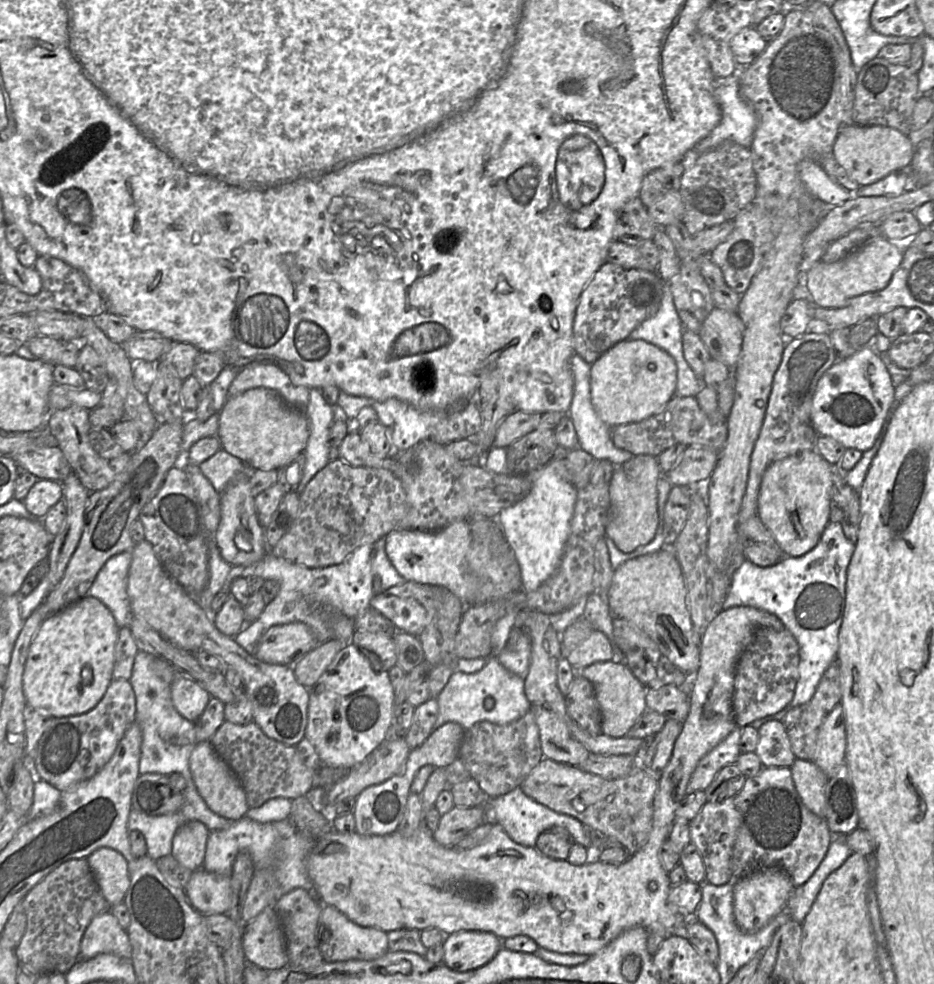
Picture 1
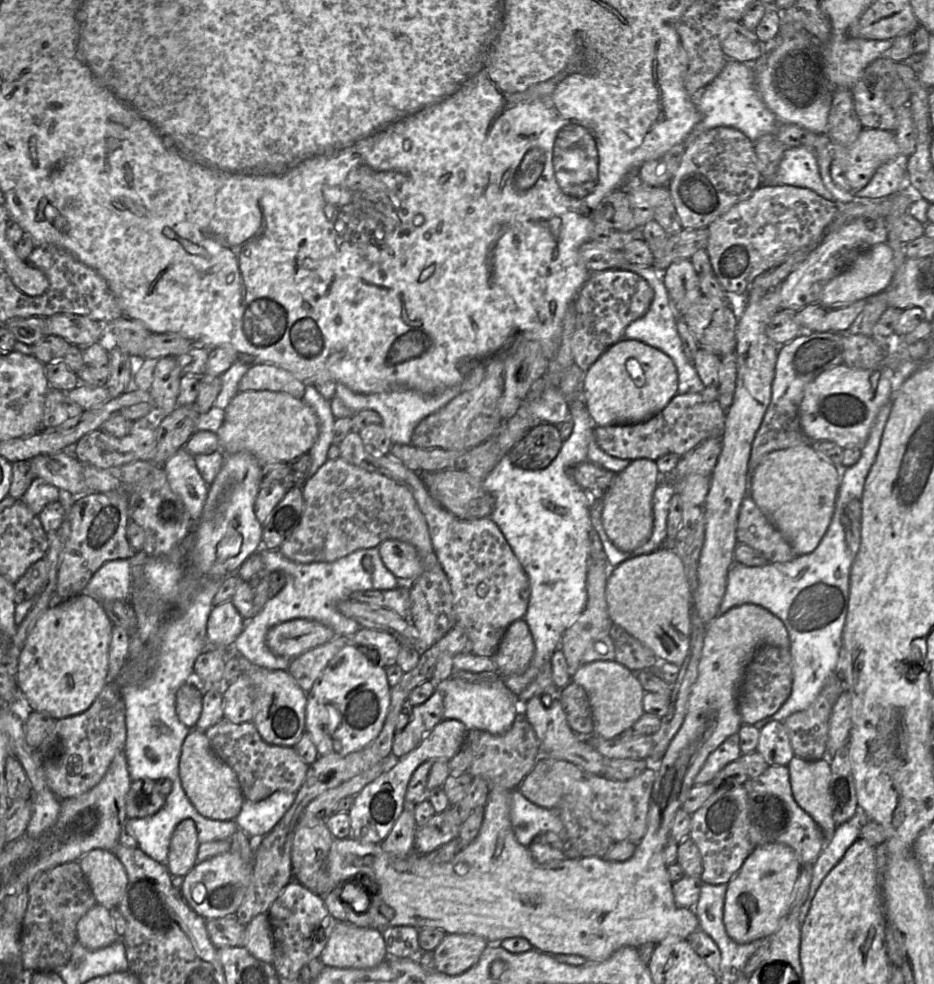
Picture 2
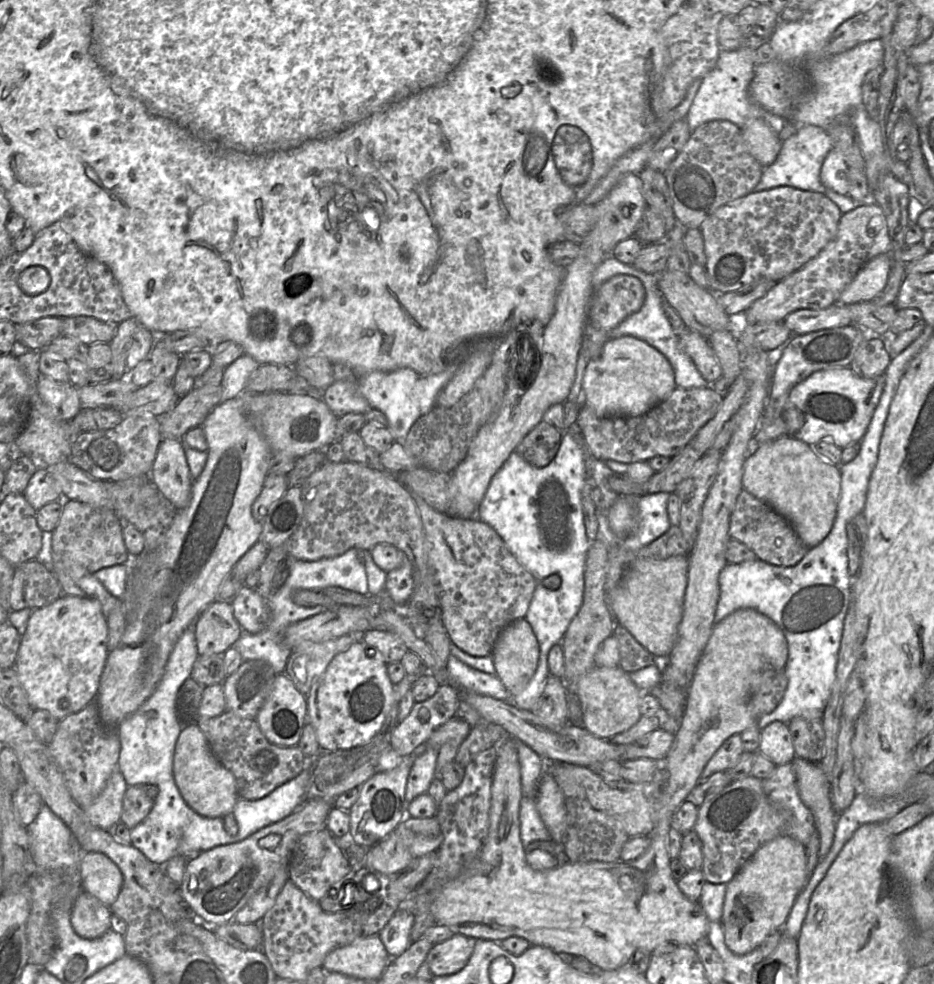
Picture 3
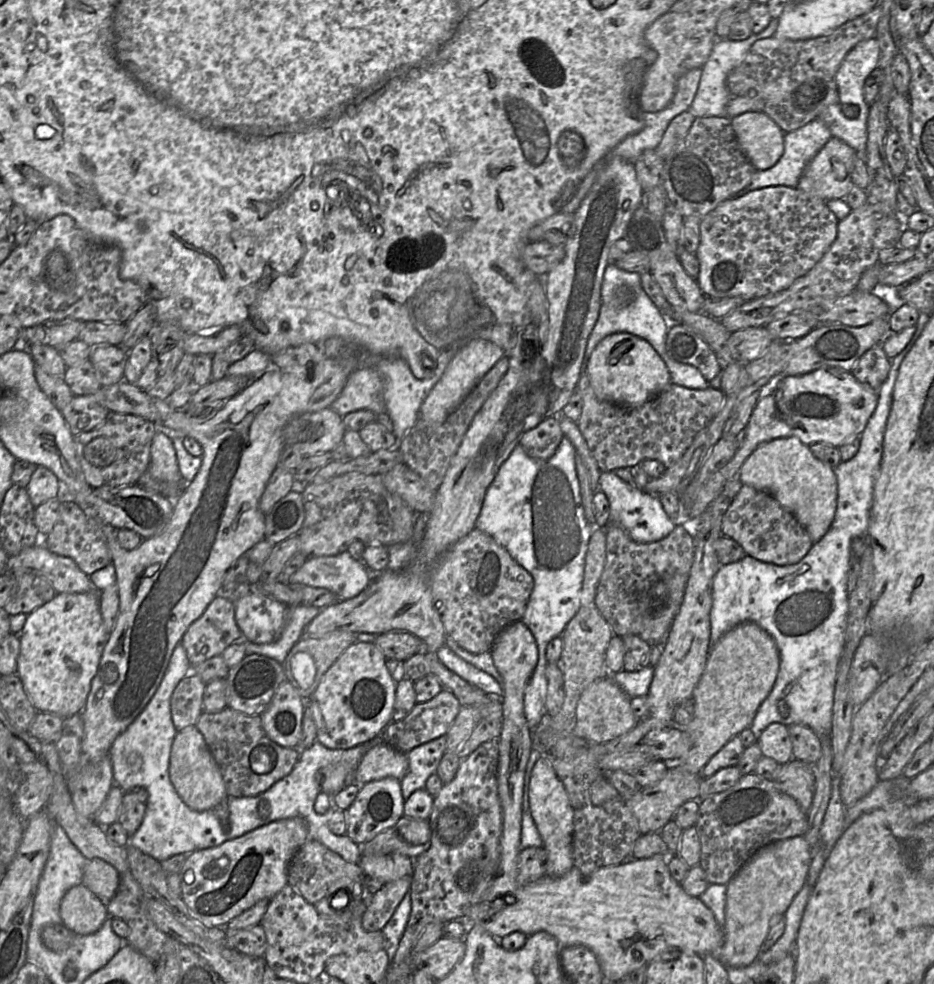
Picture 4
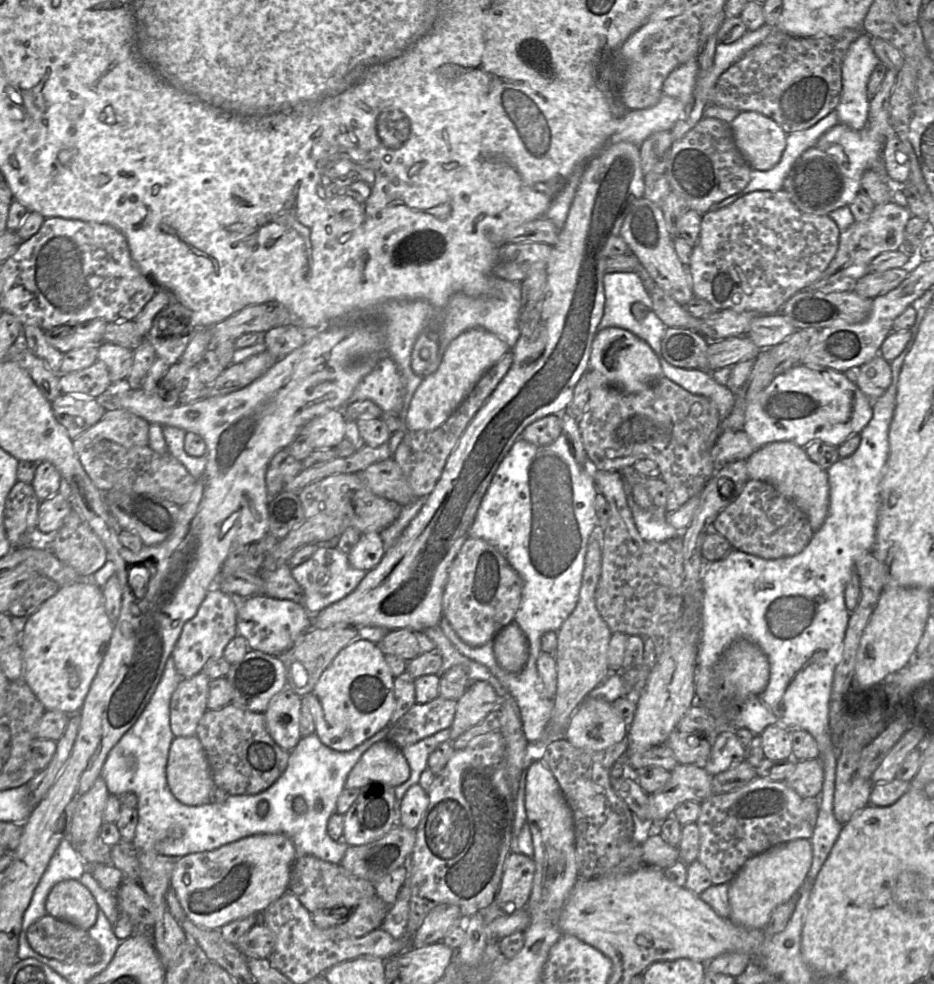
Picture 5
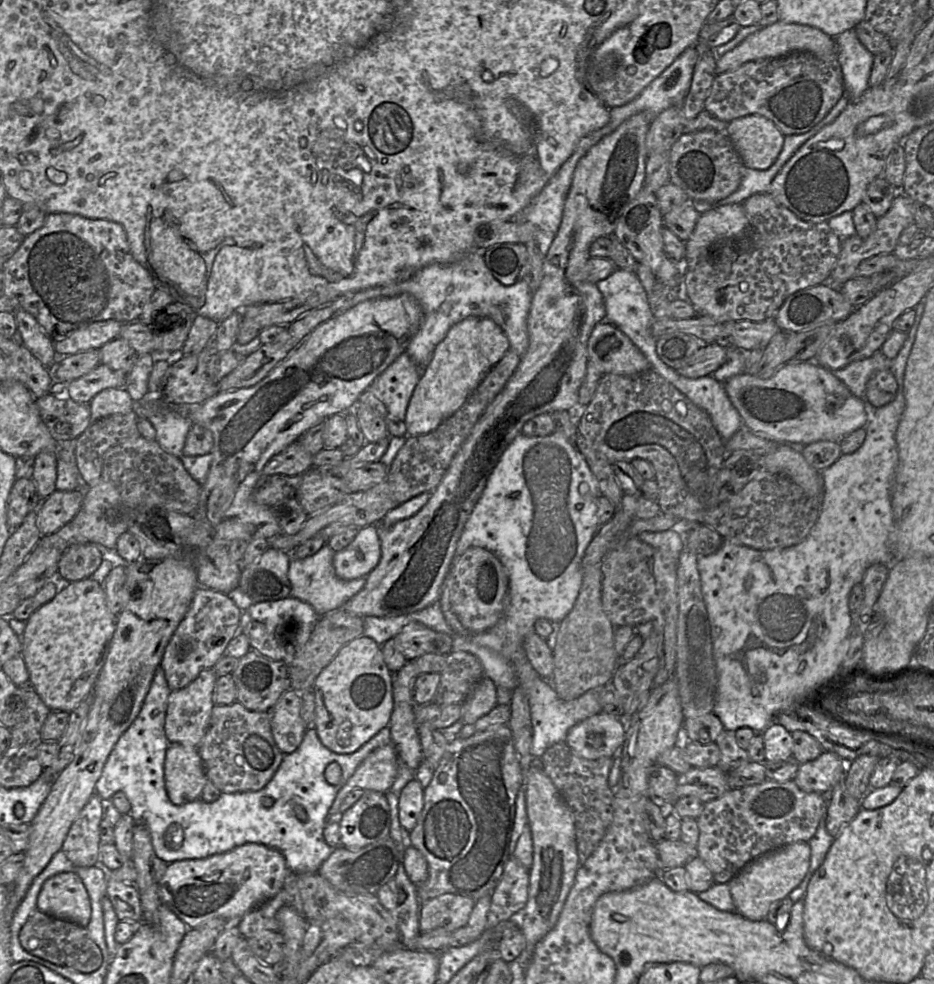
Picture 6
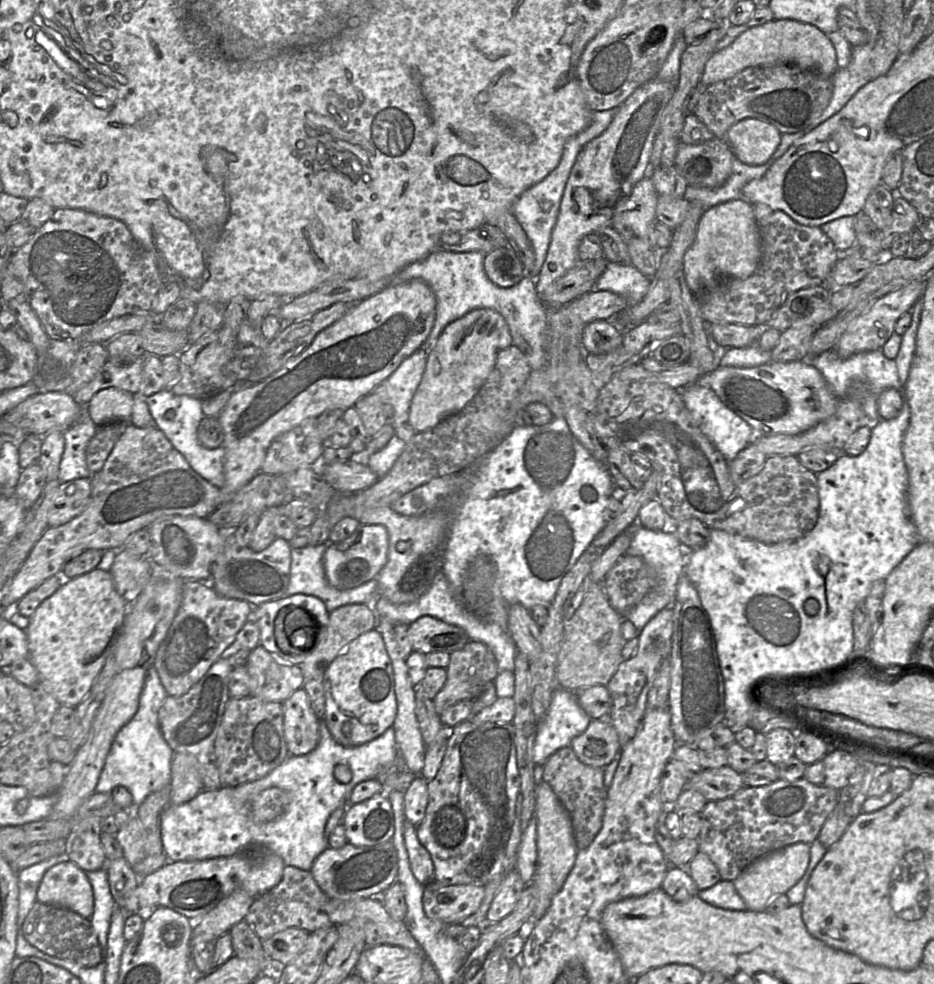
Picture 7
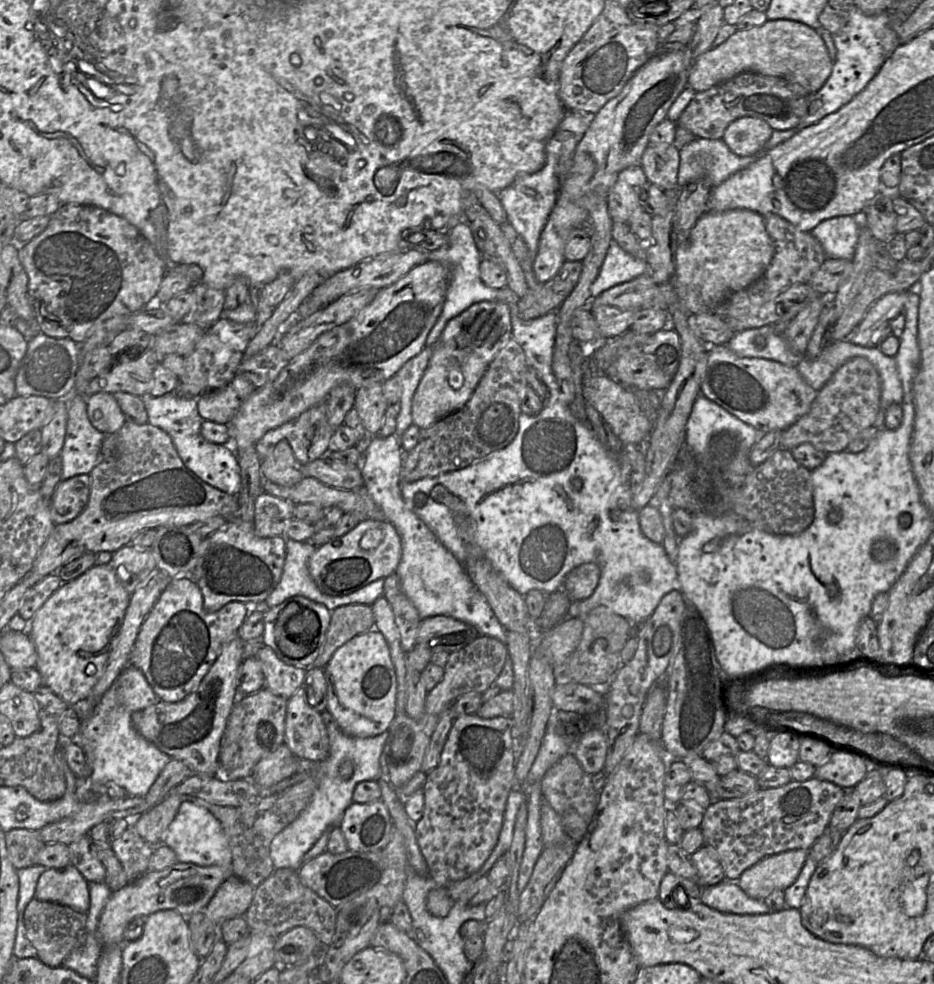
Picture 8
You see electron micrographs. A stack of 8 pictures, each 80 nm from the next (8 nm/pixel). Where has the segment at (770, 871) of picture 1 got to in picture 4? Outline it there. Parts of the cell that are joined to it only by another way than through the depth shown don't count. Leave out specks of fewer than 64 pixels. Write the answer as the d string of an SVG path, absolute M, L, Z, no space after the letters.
M804 835L776 840L758 849L728 882L726 892L725 923L723 926L724 941L720 950L718 951L718 953L716 953L716 957L725 967L744 967L748 966L757 959L758 955L762 951L763 943L767 937L771 918L776 914L785 914L796 894L802 889L802 887L806 883L811 860L812 850Z

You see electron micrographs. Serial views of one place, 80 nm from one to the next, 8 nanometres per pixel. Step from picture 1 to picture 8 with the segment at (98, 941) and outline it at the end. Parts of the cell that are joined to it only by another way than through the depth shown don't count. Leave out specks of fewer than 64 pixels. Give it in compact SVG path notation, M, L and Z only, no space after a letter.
M72 864L64 868L47 868L38 879L35 898L87 913L90 905L89 882Z

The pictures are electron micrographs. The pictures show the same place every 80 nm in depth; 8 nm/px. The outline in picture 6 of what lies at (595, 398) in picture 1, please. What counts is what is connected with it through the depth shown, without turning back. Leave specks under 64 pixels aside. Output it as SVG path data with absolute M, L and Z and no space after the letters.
M600 322L587 344L588 360L603 374L634 376L651 369L641 350L619 328Z

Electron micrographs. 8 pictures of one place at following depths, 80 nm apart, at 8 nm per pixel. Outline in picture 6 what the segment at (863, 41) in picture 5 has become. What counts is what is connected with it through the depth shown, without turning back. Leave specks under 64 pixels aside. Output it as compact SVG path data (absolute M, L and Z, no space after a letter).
M847 30L833 38L837 45L845 94L850 102L858 100L870 87L874 55L859 41L854 30Z

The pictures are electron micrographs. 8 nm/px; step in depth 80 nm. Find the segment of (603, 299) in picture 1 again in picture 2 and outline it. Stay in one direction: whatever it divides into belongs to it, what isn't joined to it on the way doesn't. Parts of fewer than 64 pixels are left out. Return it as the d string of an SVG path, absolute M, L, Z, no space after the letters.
M620 268L591 272L575 298L575 328L571 338L574 362L583 370L588 368L614 343L624 337L627 326L642 317L649 309L654 290L640 275Z

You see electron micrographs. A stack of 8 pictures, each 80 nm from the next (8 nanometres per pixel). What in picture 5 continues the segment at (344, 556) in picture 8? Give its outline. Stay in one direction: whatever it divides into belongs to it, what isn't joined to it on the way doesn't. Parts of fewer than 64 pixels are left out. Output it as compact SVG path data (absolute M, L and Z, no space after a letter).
M379 531L365 532L347 554L350 565L366 572L375 568L382 560L385 547Z

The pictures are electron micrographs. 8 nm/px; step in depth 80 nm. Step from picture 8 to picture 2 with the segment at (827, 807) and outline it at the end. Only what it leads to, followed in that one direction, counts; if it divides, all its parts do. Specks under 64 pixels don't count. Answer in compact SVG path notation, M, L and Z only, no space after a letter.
M744 785L727 791L715 791L692 815L690 837L702 857L700 877L703 883L728 884L737 874L755 848L750 841L750 828L748 794Z

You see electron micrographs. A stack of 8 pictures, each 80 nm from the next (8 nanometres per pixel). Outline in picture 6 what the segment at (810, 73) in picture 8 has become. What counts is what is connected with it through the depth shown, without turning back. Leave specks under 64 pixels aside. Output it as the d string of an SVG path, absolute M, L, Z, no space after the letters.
M777 21L750 34L735 48L718 57L715 68L716 75L733 71L749 61L782 57L793 52L809 52L822 60L833 60L834 56L837 57L837 45L833 37L818 28Z

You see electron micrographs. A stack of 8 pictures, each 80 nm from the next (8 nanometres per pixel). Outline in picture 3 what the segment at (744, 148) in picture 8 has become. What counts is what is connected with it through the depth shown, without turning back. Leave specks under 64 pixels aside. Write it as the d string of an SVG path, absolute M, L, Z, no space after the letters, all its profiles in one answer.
M763 119L748 121L741 133L750 153L762 167L771 165L779 156L783 141Z

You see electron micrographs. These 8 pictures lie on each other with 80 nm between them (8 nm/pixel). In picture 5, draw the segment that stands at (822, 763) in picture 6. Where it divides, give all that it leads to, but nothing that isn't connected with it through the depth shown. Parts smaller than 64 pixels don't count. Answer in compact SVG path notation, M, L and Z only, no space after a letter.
M819 758L799 760L784 780L801 797L819 797L824 781L824 769Z

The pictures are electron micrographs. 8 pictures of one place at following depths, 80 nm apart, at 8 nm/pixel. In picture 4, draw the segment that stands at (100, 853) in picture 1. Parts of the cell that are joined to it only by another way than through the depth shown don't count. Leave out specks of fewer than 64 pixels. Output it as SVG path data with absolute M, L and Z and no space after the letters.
M94 858L86 861L82 884L104 903L108 903L118 890L120 874L111 864Z

